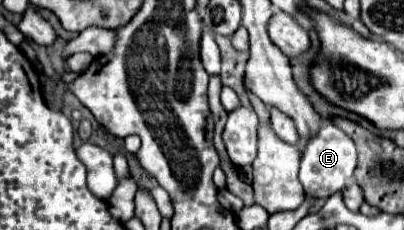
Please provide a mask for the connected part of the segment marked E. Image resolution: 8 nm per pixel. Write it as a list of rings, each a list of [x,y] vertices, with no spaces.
[[[322,118],[320,122],[320,130],[308,138],[302,158],[300,158],[300,182],[304,186],[306,196],[314,196],[314,198],[328,198],[334,192],[342,190],[350,180],[352,180],[352,172],[356,168],[356,144],[354,140],[350,140],[350,136],[340,130],[334,122]]]

